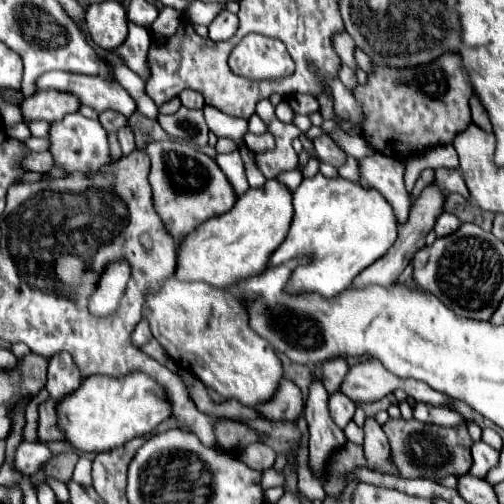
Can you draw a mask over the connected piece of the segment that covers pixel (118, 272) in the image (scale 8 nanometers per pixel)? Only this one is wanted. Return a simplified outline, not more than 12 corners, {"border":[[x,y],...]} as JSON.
{"border":[[126,259],[106,265],[88,309],[94,317],[118,313],[130,279]]}

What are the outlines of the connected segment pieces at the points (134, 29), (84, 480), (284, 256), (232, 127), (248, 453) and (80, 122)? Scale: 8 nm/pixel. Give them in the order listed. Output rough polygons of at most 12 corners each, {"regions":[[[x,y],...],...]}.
{"regions":[[[130,23],[126,41],[112,53],[128,69],[150,77],[150,33]],[[80,457],[72,479],[92,487],[88,457]],[[316,173],[268,267],[286,293],[342,293],[396,241],[376,191]],[[204,105],[204,117],[212,133],[234,139],[240,147],[248,123]],[[262,443],[248,445],[236,455],[250,469],[266,471],[276,453]],[[70,113],[50,127],[50,153],[68,173],[110,163],[98,119]]]}

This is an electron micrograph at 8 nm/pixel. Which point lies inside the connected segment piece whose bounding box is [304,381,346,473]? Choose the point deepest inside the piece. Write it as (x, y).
(324, 436)

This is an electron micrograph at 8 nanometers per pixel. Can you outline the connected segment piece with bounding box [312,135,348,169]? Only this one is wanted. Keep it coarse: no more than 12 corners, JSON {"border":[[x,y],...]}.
{"border":[[330,135],[316,137],[316,157],[340,169],[346,153]]}

